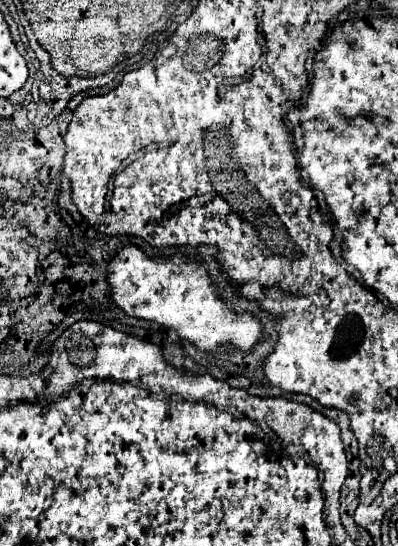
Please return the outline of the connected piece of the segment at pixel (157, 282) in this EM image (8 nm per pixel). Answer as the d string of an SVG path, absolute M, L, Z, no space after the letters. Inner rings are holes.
M128 245L108 265L114 303L130 317L156 321L188 339L202 351L212 351L220 343L232 343L240 351L250 351L262 339L262 325L250 315L236 315L218 299L206 269L196 263L184 263L184 255L172 259L150 259L144 251Z

